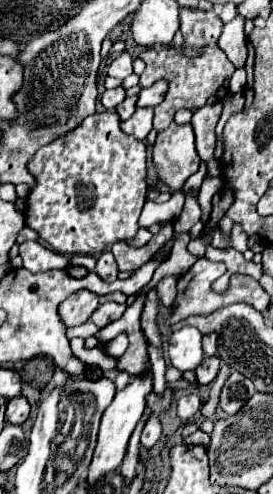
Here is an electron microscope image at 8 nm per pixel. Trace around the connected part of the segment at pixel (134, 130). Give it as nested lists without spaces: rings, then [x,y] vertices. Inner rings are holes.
[[[136,109],[128,121],[120,121],[120,129],[124,133],[132,133],[136,139],[144,141],[146,135],[152,131],[152,109]]]

